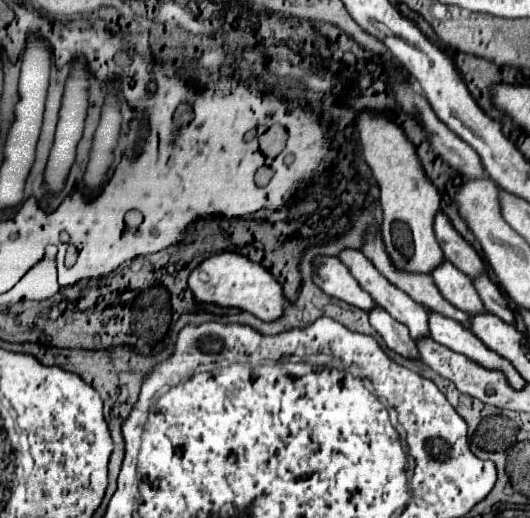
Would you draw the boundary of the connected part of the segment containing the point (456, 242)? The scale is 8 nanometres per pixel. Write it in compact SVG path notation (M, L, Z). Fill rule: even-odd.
M439 211L435 217L435 235L437 241L445 253L445 259L453 263L459 271L463 271L467 277L477 279L485 273L483 259L477 255L477 251L453 229L451 221Z

